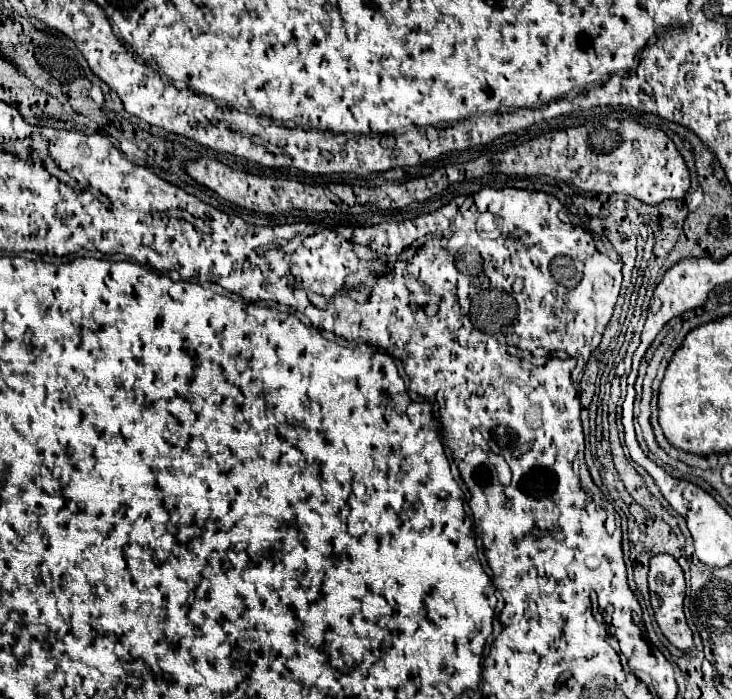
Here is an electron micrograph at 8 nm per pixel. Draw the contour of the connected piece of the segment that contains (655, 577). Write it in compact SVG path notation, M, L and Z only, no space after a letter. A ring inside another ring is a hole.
M660 553L654 555L650 559L650 575L648 575L648 583L650 583L650 597L652 597L652 609L656 613L656 621L660 631L664 633L664 637L676 647L676 649L690 649L692 647L692 631L686 625L686 617L684 617L684 591L686 591L686 583L684 583L684 571L678 565L678 561L668 555L668 553Z

